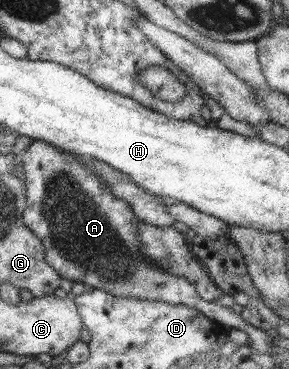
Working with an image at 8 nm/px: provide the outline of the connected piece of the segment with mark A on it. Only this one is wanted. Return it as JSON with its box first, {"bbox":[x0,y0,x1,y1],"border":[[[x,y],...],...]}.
{"bbox":[19,139,273,353],"border":[[[33,139],[19,156],[25,175],[24,193],[27,195],[23,223],[29,225],[37,237],[41,237],[41,246],[45,245],[44,261],[49,261],[53,270],[57,269],[57,274],[61,273],[60,278],[105,290],[115,297],[185,305],[206,318],[221,322],[225,328],[247,334],[247,346],[255,353],[271,353],[273,340],[262,330],[243,321],[240,314],[215,302],[203,301],[193,285],[184,278],[162,273],[140,261],[138,253],[141,248],[136,237],[139,221],[127,202],[115,198],[107,185],[103,185],[97,175],[83,165],[83,161],[77,161],[81,156],[37,139]]]}

